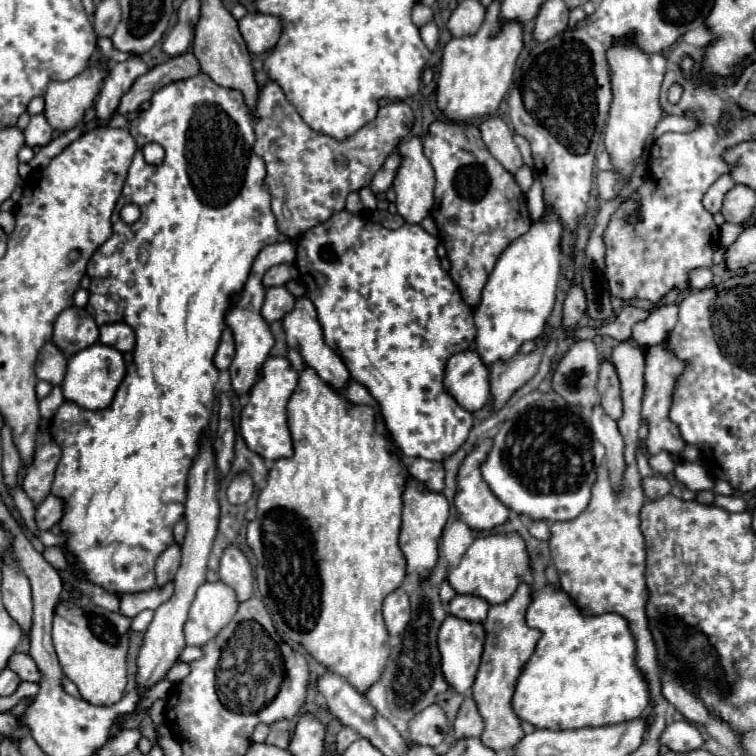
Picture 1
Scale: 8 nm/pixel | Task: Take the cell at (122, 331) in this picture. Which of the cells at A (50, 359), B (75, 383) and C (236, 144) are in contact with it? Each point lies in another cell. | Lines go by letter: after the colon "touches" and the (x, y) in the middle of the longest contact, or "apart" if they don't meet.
A: apart
B: touches (111, 346)
C: touches (127, 324)

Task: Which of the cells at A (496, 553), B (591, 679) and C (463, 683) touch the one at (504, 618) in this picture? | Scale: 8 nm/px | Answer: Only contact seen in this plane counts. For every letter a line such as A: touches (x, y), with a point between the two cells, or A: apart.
A: touches (513, 593)
B: touches (528, 658)
C: touches (480, 657)

